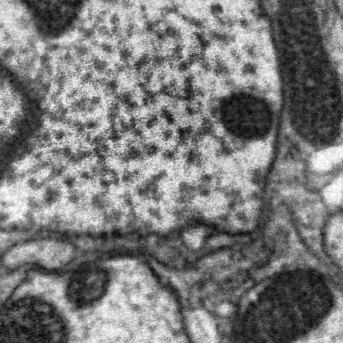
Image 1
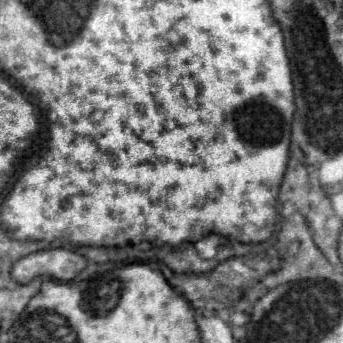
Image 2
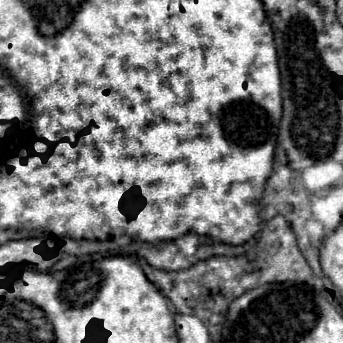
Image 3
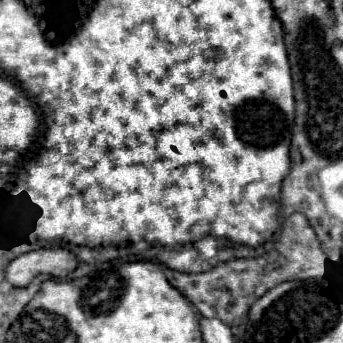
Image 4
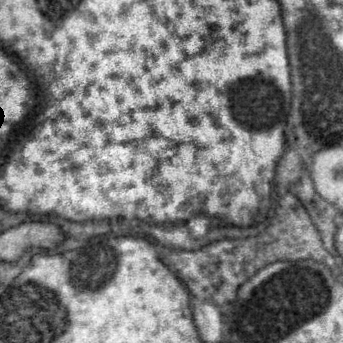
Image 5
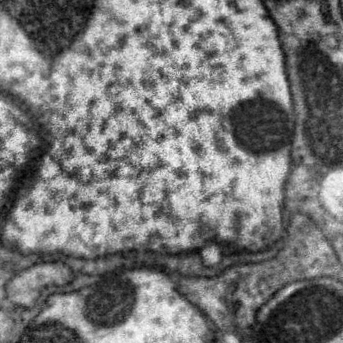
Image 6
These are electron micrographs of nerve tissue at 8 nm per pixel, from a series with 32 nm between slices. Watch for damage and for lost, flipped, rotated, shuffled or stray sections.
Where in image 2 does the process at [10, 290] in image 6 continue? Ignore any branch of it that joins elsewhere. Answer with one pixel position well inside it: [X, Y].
[62, 264]

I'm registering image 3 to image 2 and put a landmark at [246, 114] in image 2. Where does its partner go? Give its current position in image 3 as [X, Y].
[233, 114]

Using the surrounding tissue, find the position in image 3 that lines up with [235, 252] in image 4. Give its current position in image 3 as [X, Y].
[215, 251]

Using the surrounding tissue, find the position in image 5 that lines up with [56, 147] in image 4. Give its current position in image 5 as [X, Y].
[51, 121]

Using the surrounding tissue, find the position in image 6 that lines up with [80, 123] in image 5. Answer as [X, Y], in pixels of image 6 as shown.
[85, 160]

